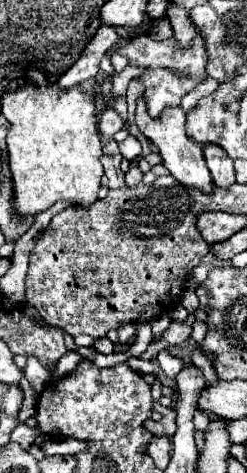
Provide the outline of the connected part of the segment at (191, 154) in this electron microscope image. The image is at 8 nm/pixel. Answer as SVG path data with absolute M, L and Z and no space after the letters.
M142 98L138 100L138 108L136 108L136 126L140 128L140 132L150 138L150 142L154 142L160 150L160 156L164 160L164 166L170 170L170 174L186 188L192 188L192 190L200 190L202 194L212 194L214 190L214 182L212 182L212 176L210 176L210 170L206 166L206 160L204 160L204 152L202 152L202 146L192 140L188 134L186 134L186 114L182 112L182 108L172 108L172 110L164 110L162 112L162 118L154 120L150 118L148 110L146 110L146 104L142 102Z

